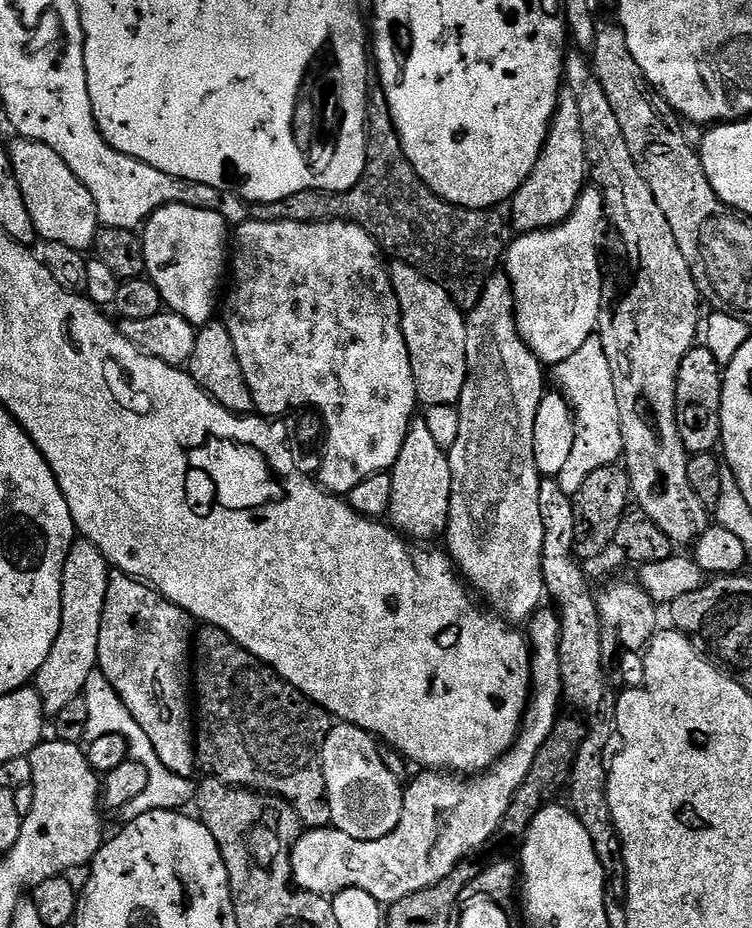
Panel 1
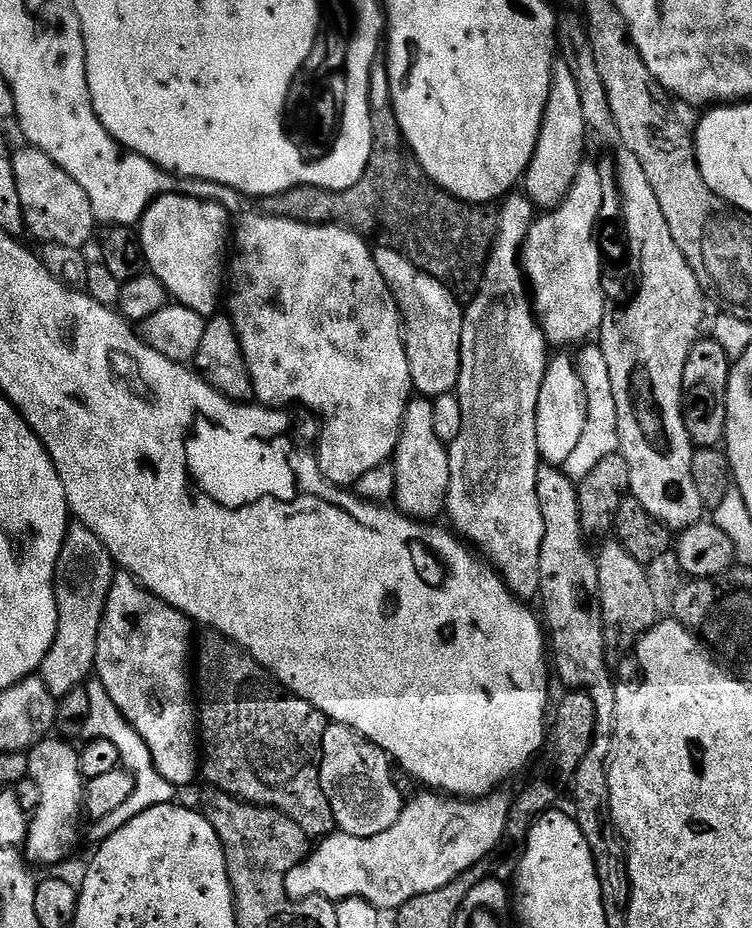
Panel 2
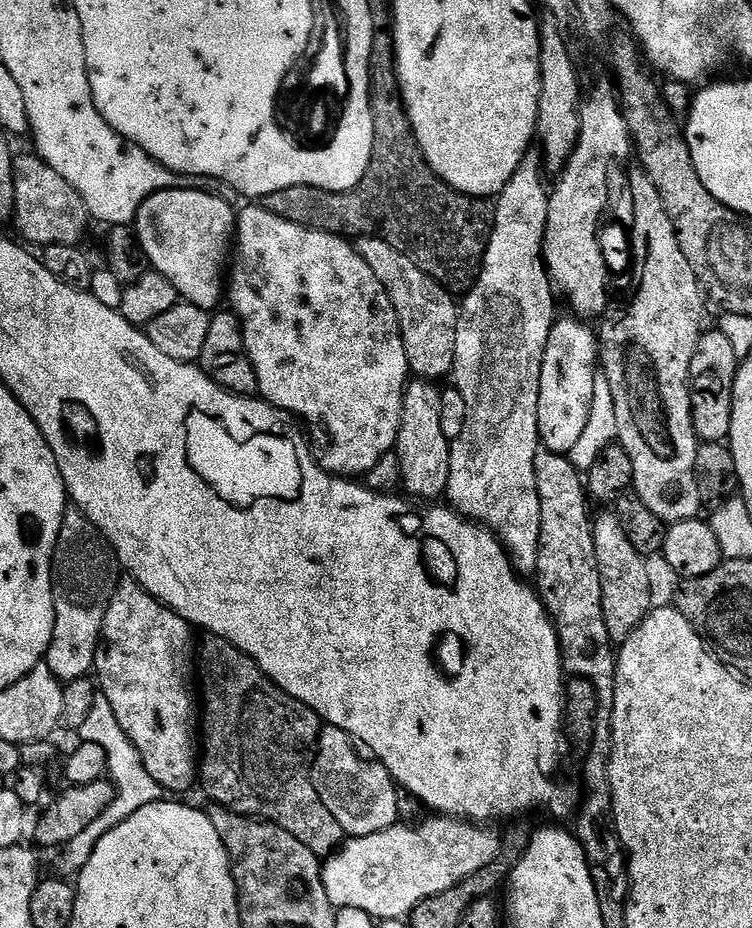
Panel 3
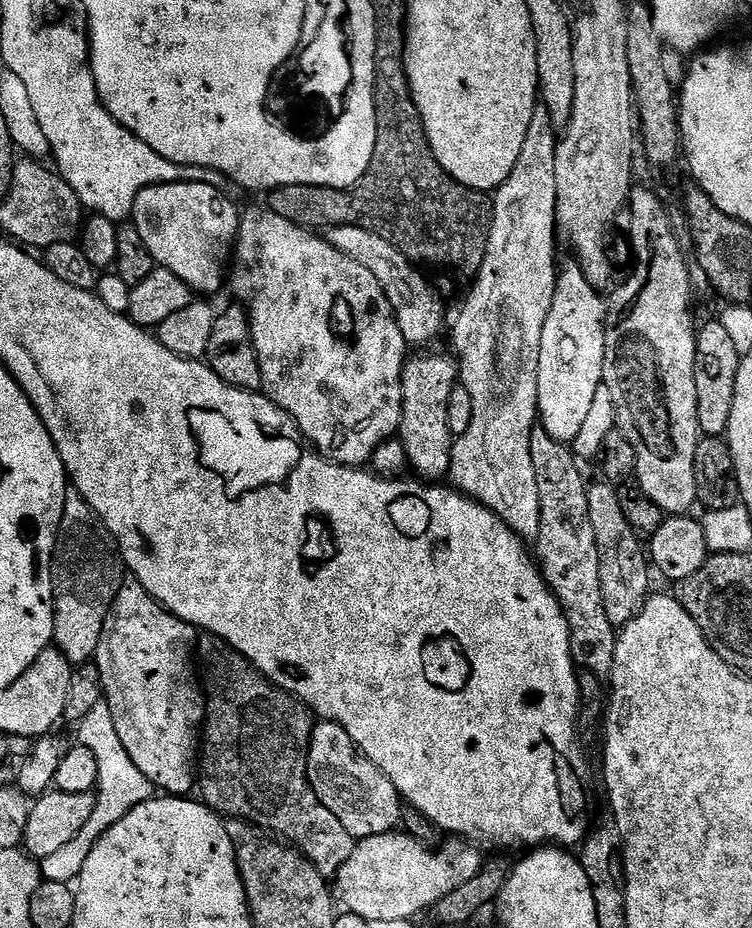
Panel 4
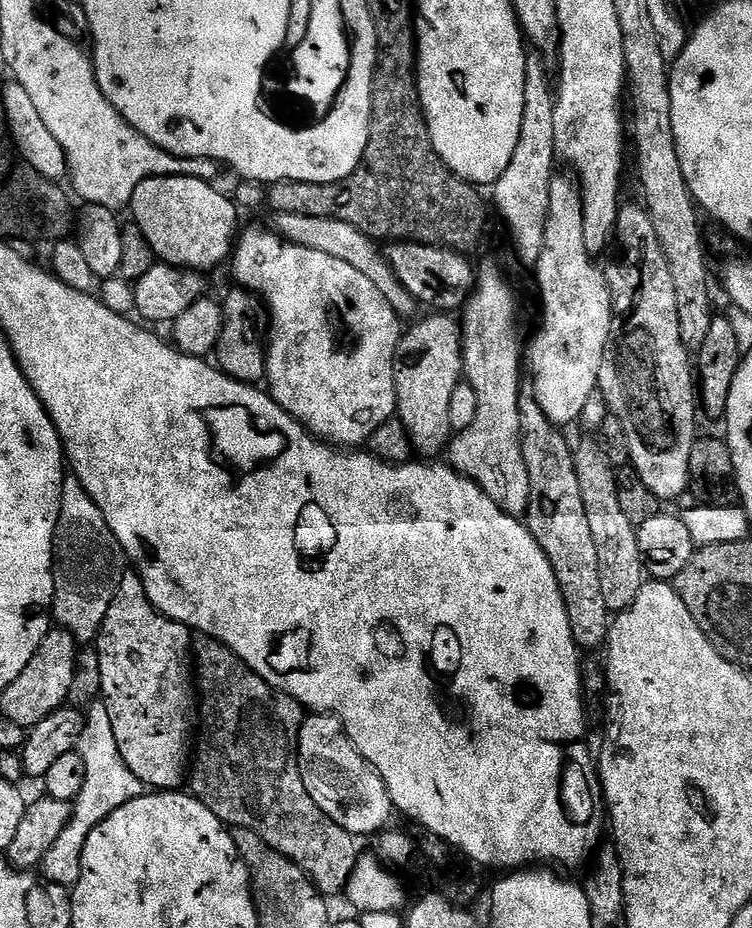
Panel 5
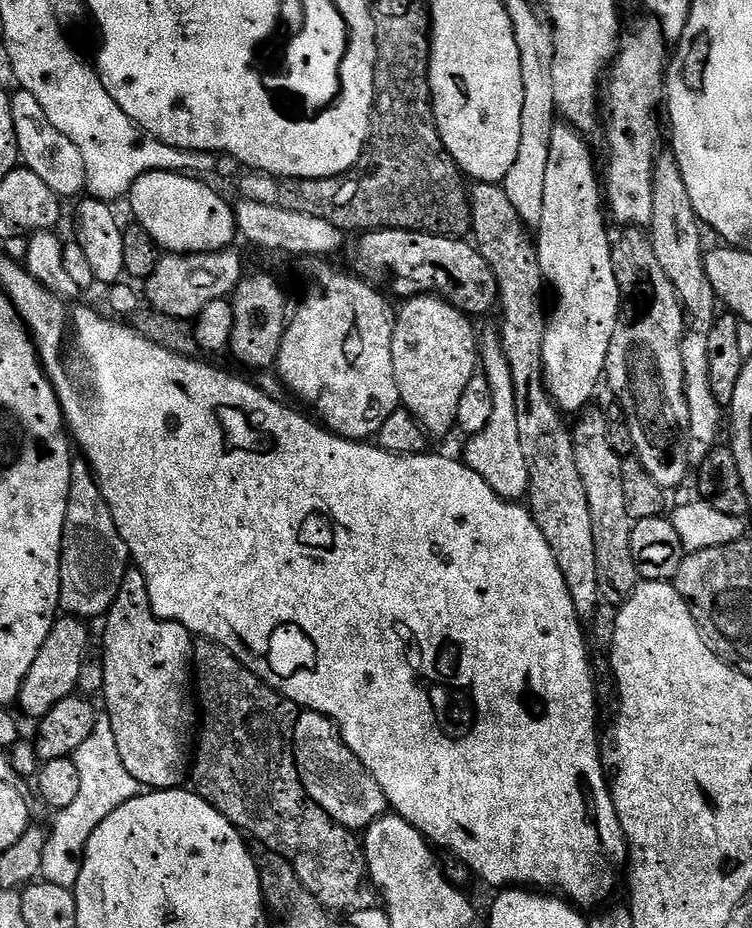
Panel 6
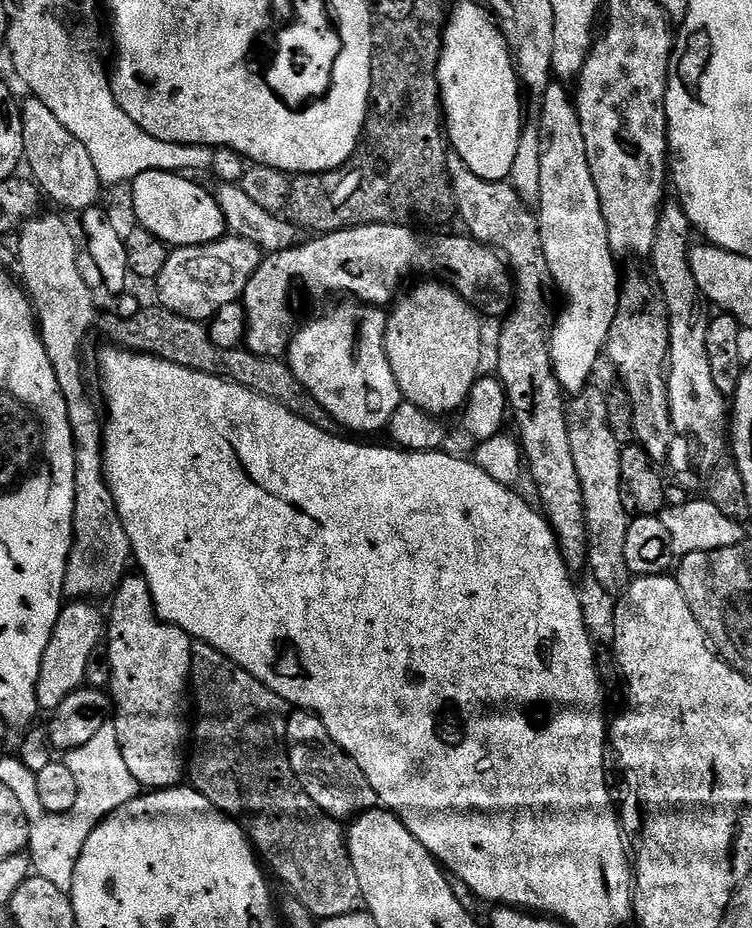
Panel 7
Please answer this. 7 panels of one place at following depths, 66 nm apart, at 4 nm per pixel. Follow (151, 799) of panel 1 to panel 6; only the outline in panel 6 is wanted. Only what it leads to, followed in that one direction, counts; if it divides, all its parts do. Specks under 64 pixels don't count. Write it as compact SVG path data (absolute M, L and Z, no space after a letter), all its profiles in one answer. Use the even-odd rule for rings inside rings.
M106 718L97 719L94 734L90 734L90 738L86 738L86 742L78 746L74 759L78 766L78 775L82 778L82 787L78 790L78 798L74 798L70 806L55 813L56 821L47 833L40 870L40 876L47 883L71 889L75 889L78 882L90 834L94 834L98 825L107 816L114 814L118 806L130 802L142 792L142 786L134 778L134 774L130 774L130 770L122 766L118 742L114 742L114 730Z

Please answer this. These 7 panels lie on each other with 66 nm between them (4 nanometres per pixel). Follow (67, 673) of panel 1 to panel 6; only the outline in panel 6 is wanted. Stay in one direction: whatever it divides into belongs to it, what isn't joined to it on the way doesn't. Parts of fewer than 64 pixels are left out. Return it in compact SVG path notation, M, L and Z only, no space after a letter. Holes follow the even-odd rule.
M73 459L60 551L60 612L79 616L85 622L92 622L95 616L103 617L114 598L118 598L118 586L122 586L122 578L126 578L129 567L128 547L114 526L114 514L110 514L110 506L106 506L106 498L102 498L92 469L87 460Z

